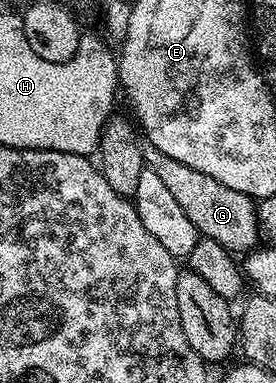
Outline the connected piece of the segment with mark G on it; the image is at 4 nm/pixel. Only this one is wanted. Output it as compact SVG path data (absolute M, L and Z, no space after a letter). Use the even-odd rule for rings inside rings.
M153 145L144 146L143 159L145 167L155 171L155 175L159 175L159 179L171 190L171 196L179 202L179 207L183 207L187 219L191 219L201 237L215 239L215 243L237 255L244 255L254 248L253 240L259 237L254 198L243 191L223 187L219 179L211 179L211 175L203 175L203 171L195 171L195 167L187 167L187 163L179 163L179 159L163 155L163 151Z

